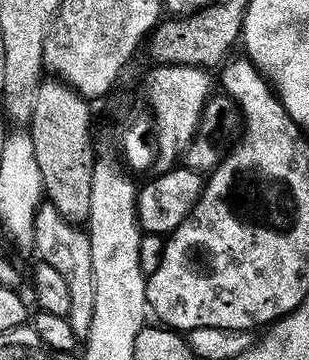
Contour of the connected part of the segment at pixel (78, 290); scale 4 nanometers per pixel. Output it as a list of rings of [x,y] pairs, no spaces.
[[[43,201],[34,214],[33,250],[38,250],[37,258],[52,265],[60,272],[60,277],[68,281],[69,310],[68,316],[72,333],[84,337],[92,329],[92,308],[96,306],[96,277],[92,273],[92,245],[90,236],[79,224],[70,223],[60,215],[59,210],[49,201]]]

